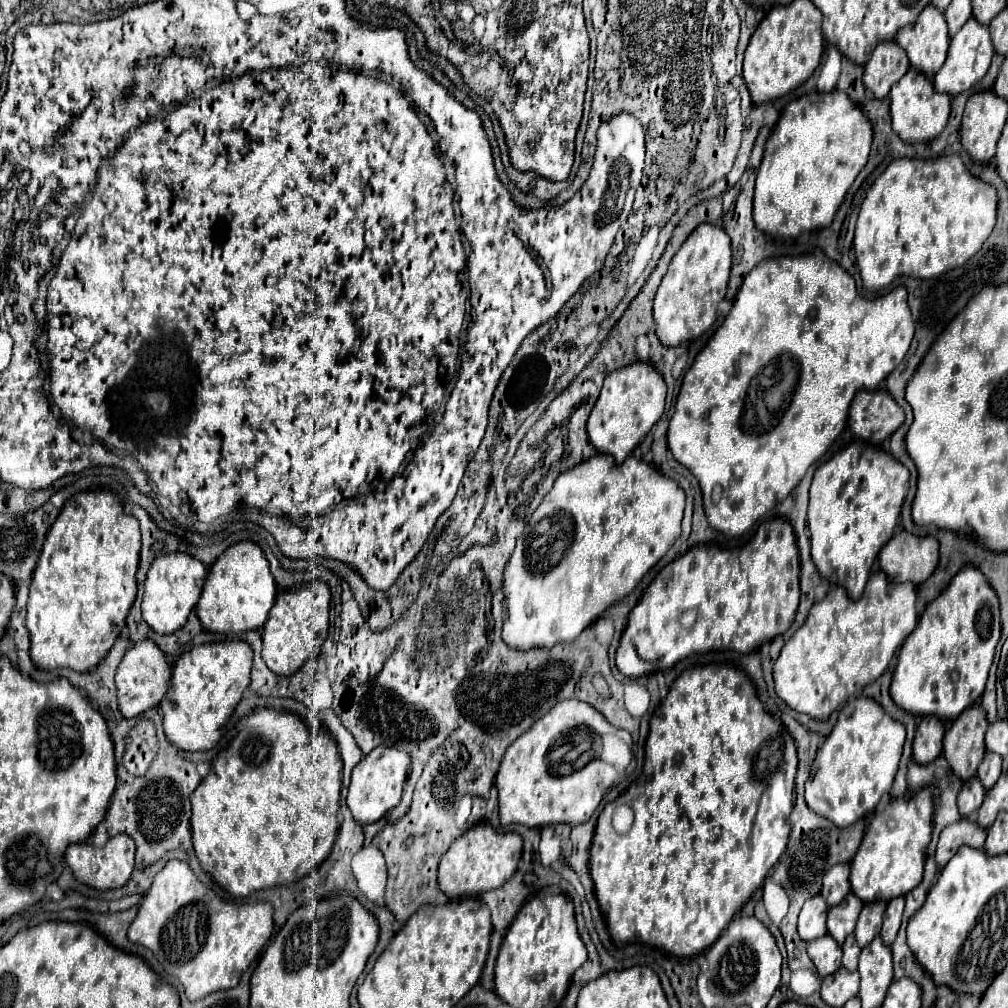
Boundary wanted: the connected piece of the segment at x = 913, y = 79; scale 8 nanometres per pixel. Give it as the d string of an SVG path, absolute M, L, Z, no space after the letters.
M910 68L910 72L906 72L906 76L902 76L898 84L894 84L890 100L892 100L890 104L892 130L904 142L930 142L942 132L950 116L950 96L936 92L932 80L924 72L918 72L914 68Z

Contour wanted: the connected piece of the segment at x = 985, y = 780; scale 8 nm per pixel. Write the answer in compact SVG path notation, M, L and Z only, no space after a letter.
M986 752L982 764L978 766L978 780L982 780L982 786L986 790L992 788L992 784L1000 778L1000 770L1002 770L1002 756L994 754L994 752Z

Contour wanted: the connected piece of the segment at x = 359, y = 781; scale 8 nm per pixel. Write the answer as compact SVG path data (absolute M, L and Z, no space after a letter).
M374 748L354 766L348 790L348 808L360 824L372 824L398 806L402 798L402 786L410 774L410 764L412 758L406 752L394 748Z

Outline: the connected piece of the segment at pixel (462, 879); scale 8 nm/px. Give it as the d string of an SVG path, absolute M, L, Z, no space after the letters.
M476 824L462 836L458 836L442 856L438 868L438 884L442 892L446 892L446 896L450 898L494 890L516 872L520 854L522 854L520 834L514 832L500 834L490 824Z

